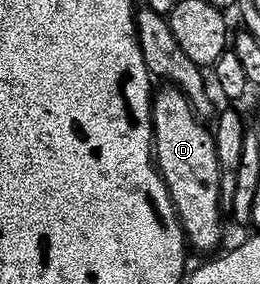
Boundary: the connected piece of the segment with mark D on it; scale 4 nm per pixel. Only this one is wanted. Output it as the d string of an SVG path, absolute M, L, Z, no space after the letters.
M169 84L161 87L163 90L153 95L152 105L150 107L150 127L154 129L154 140L152 143L152 161L158 167L158 175L164 180L164 184L170 193L170 199L174 205L174 210L178 213L178 222L182 225L182 233L186 235L186 241L191 247L194 246L198 250L210 250L222 238L222 210L224 214L224 203L222 201L222 189L220 188L220 164L216 160L216 144L214 143L214 136L209 125L205 126L203 119L194 113L194 109L190 106L185 96L183 96L176 87Z

